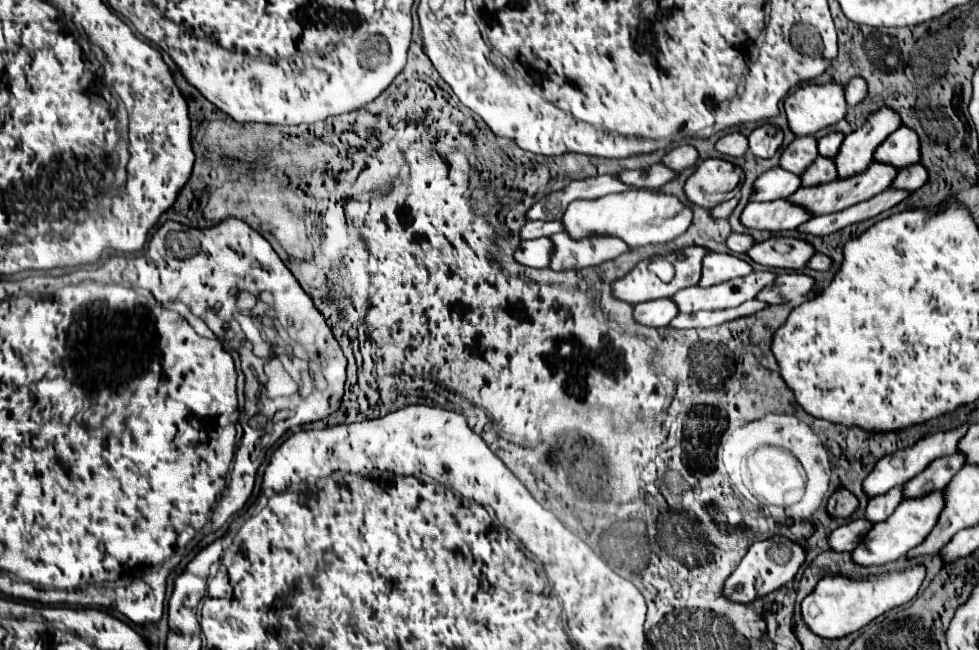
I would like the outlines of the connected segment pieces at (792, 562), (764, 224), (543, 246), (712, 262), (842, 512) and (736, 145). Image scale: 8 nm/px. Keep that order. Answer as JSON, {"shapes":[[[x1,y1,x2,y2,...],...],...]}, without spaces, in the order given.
{"shapes":[[[773,535,765,541,759,541,759,543,751,545,749,553,743,557,743,561,739,563,735,573,727,579,725,595,739,603,749,603,757,595,767,595,767,593,779,589,781,585,793,581,795,573,805,563,805,557,807,557,805,547,799,547,799,543,795,543,783,535]],[[775,199,775,203,749,203,741,213,741,223,749,229,797,229,813,215,805,207,797,207,789,199]],[[549,237,529,239,529,241,521,241,521,247,515,251,515,259,521,265,539,269,551,263,551,251,553,251,553,243,549,241]],[[711,253,705,255,703,259,703,273,701,273,701,287,711,287,715,283,723,283,727,279,735,279,735,277,743,277,749,275,753,271,753,267,731,255,731,253]],[[837,489,827,505,827,511,831,517,849,517,857,511,859,507,859,499,849,491,849,489]],[[733,131,733,133,723,135,723,137,717,141,715,147,717,147,717,151,721,151,723,155,731,155,731,157,741,157,741,155,745,155,745,151,749,149,747,137,741,135,739,131]]]}

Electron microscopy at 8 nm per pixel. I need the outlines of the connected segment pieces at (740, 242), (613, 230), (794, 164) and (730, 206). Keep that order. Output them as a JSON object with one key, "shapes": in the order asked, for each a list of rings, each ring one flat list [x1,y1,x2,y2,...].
{"shapes":[[[731,233,727,239,727,247,733,253,747,253,755,245,755,239,747,233]],[[627,191,613,193,591,201,575,201,567,207,563,215,565,231,573,239,581,239,593,233,615,235,623,239,631,249,643,247,649,243,667,243,679,237,691,225,691,207,681,203,675,195,667,193,651,193,651,191]],[[813,135,795,137,781,153,781,167,801,175,817,157,817,139]],[[735,197,735,199,729,199,727,203,719,203,717,207,713,207,713,209,711,209,711,215,713,215,715,219,721,219,721,217,723,217,723,219,727,219,727,217,733,213,733,209,737,207,737,203,739,203,739,199,737,199,737,197]]]}

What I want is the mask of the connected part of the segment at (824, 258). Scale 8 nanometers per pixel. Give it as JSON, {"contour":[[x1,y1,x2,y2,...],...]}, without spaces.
{"contour":[[815,253,815,255,809,259,809,263,807,263,809,269,817,269,817,271,827,271,831,265,833,265,831,257,829,257,829,255,823,255,823,253]]}

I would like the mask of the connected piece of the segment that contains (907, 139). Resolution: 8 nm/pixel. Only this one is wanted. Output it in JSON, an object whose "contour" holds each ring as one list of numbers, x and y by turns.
{"contour":[[899,127,883,141,883,145,875,149,875,159,881,163,889,163,897,169,919,163,921,151,919,151,917,135,909,127]]}

